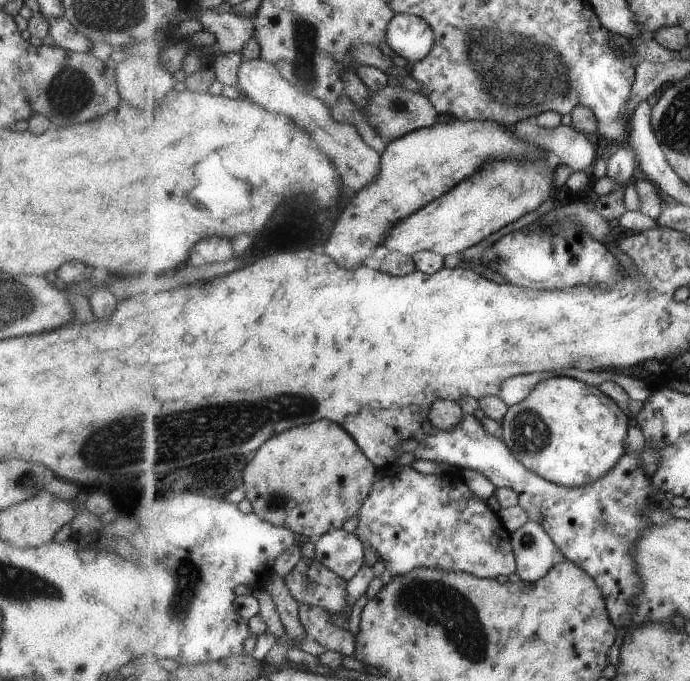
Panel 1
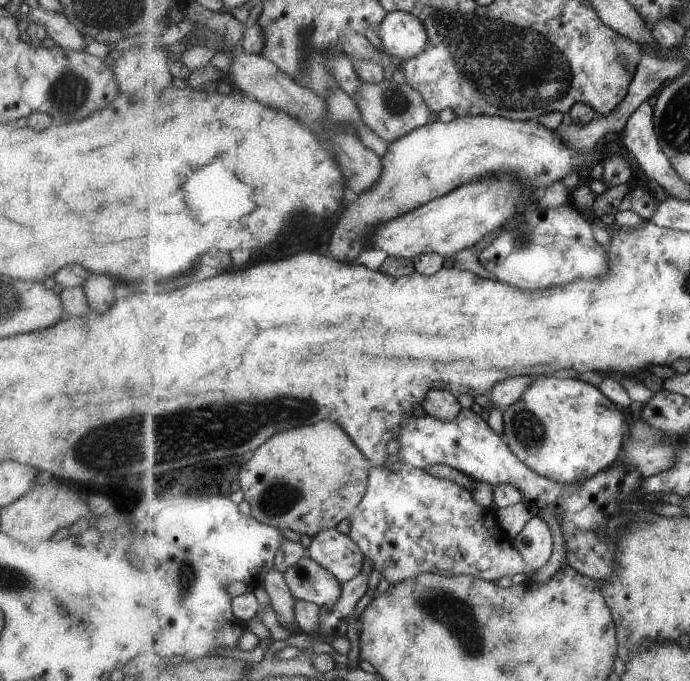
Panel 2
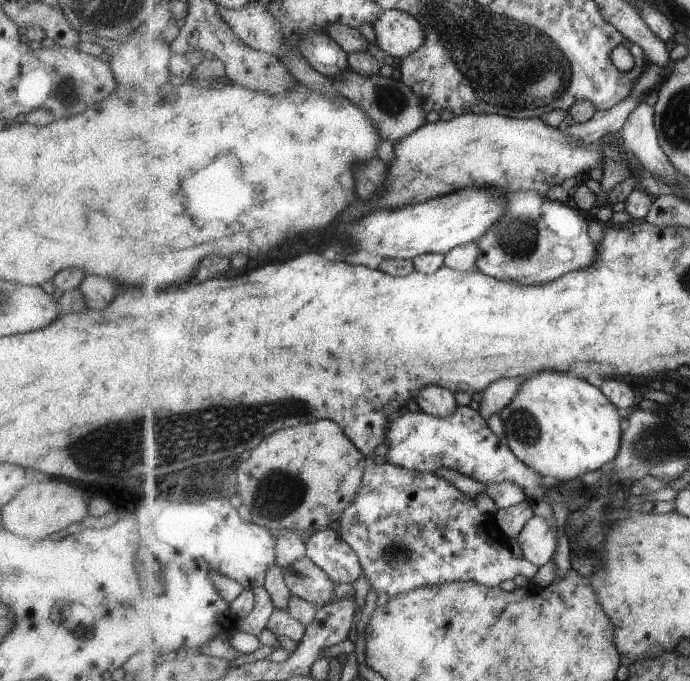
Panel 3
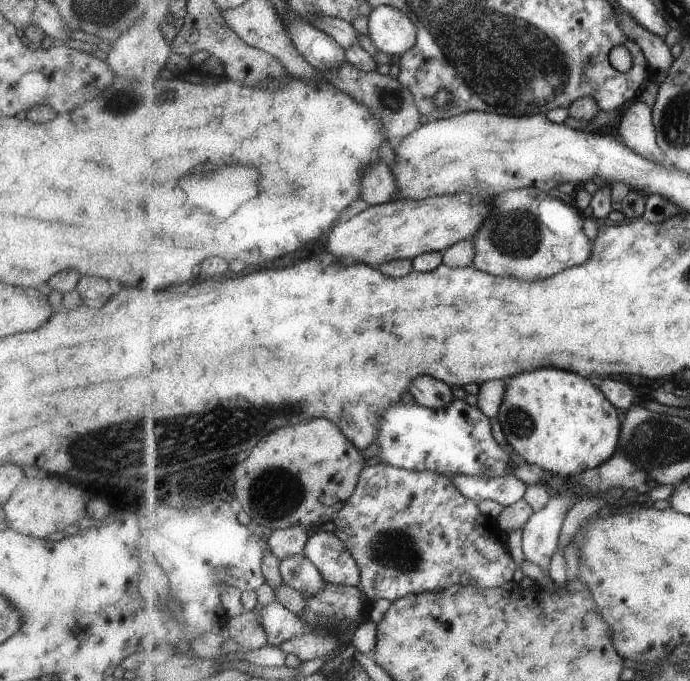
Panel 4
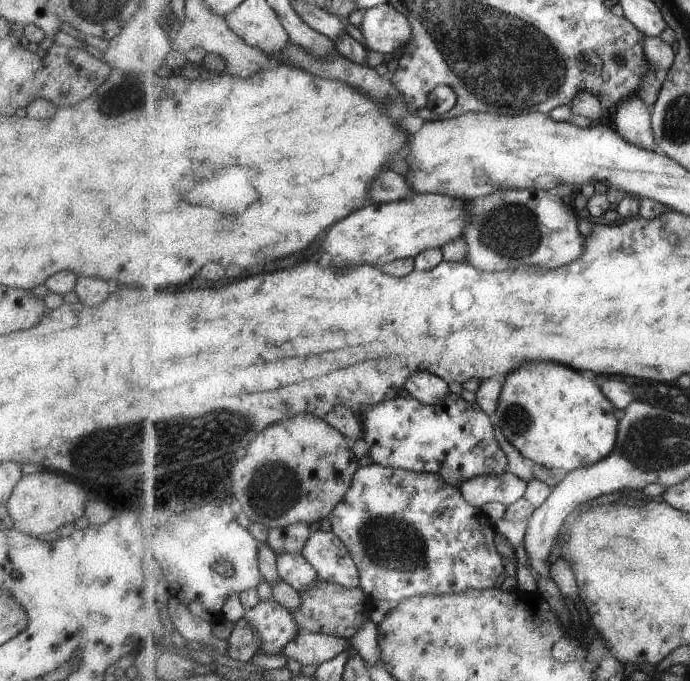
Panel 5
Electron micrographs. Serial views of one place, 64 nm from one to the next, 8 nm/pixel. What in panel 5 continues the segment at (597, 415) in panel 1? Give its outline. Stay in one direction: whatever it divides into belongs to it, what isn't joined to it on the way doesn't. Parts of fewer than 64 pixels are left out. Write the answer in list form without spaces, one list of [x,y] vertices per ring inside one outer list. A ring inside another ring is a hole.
[[[529,362],[507,374],[499,408],[492,419],[523,457],[548,469],[564,468],[568,473],[597,464],[607,458],[615,447],[619,447],[620,420],[615,416],[615,409],[616,405],[605,396],[602,387],[593,382],[591,375],[577,372],[558,362]]]

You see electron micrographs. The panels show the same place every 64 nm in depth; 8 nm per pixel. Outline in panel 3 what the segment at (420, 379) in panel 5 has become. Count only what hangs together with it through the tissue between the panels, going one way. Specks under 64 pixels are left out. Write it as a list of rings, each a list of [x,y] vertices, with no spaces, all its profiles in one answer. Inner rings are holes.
[[[437,384],[425,386],[425,388],[419,392],[415,404],[418,409],[432,414],[433,416],[440,416],[443,418],[453,416],[458,405],[454,392],[448,388],[437,386]]]

